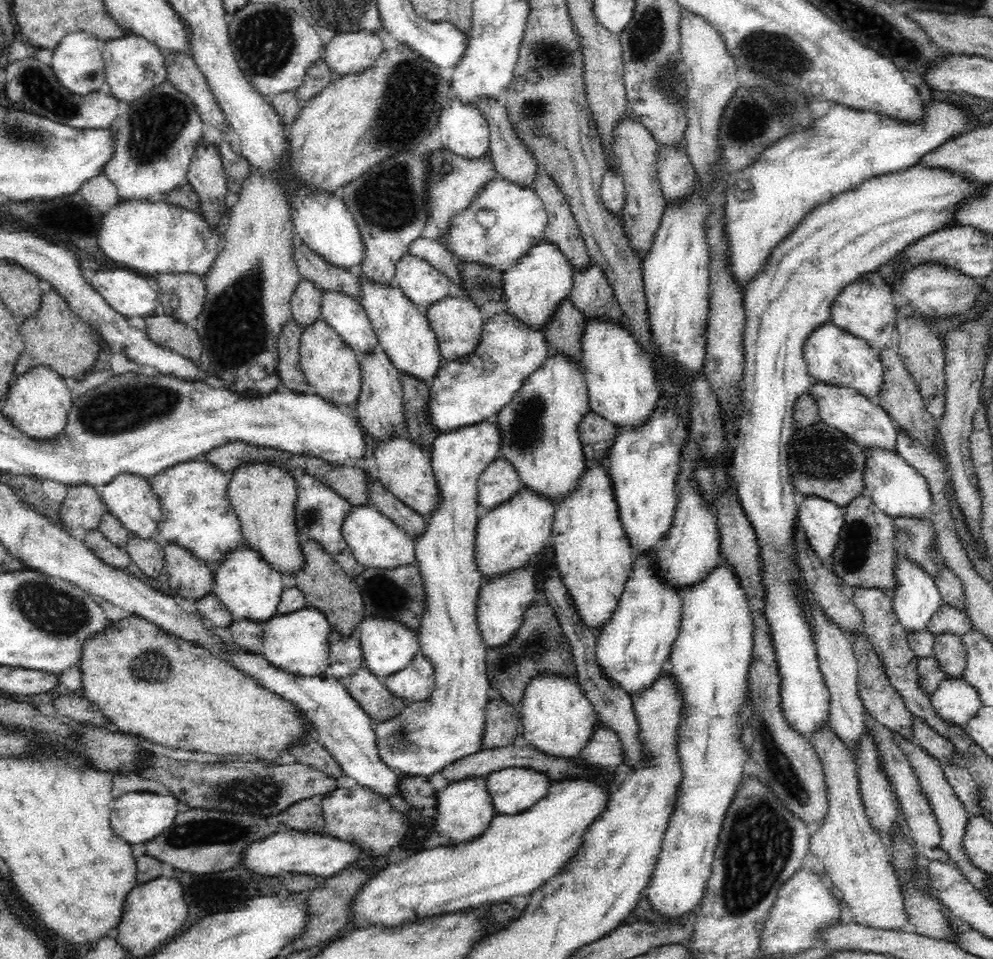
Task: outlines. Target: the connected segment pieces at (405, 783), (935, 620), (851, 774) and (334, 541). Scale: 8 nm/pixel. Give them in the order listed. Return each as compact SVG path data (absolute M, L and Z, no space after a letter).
M402 775L399 780L400 796L416 809L436 808L438 802L430 783L430 778L424 776Z
M948 601L941 602L940 608L932 614L927 626L935 637L948 632L961 637L970 628L973 628L973 624L966 607L952 605Z
M829 724L820 728L811 742L823 765L828 784L828 816L822 828L811 835L809 856L817 860L828 874L831 883L847 901L854 921L882 930L914 932L914 925L906 914L905 900L900 889L901 880L893 864L889 863L884 844L869 825L860 800L858 765L853 753L838 739Z
M294 469L291 473L296 479L297 507L295 517L302 539L320 544L325 552L333 555L333 560L341 566L350 578L358 576L365 568L348 551L341 527L344 518L352 510L352 504L326 483L308 474L304 469Z

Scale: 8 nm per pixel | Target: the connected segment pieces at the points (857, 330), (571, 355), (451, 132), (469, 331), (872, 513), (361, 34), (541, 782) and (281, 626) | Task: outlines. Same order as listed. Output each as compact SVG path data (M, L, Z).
M877 271L862 273L856 281L846 285L833 301L830 322L854 337L864 338L878 351L889 347L899 311L892 300L893 292L893 285L888 285Z
M568 299L554 312L554 319L544 331L550 354L562 355L581 365L583 353L582 337L587 328L587 318Z
M451 100L440 115L442 142L460 158L480 159L489 154L489 122L479 107L464 108Z
M466 296L459 298L444 297L428 308L426 316L437 337L440 354L445 360L456 360L458 357L468 356L480 343L485 320L480 315L480 308L472 301L472 298Z
M868 494L856 496L845 507L844 526L840 530L837 548L827 559L828 566L845 584L853 588L894 590L893 566L898 552L895 542L895 522L882 512Z
M342 29L325 45L324 60L331 66L336 76L362 74L376 65L376 60L383 51L382 40L374 29Z
M527 766L492 772L487 780L496 815L525 812L542 800L553 785L548 774Z
M304 607L296 612L278 614L264 625L264 640L260 653L274 667L303 678L324 675L331 663L329 636L333 629L326 615L316 607Z

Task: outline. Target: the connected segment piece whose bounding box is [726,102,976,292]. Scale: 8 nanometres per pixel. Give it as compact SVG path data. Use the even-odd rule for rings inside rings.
M924 102L924 111L926 111L926 116L924 116L926 120L918 126L913 126L913 124L900 122L898 119L876 114L874 111L861 111L844 105L832 104L829 112L812 124L810 130L783 136L764 149L764 152L752 164L742 168L740 172L727 176L726 235L727 240L730 240L728 257L731 258L731 272L735 274L744 292L749 282L764 268L773 246L782 237L788 236L810 209L816 208L822 201L832 200L840 192L852 189L854 185L862 184L869 177L910 168L916 165L925 154L936 150L952 136L960 135L968 130L976 130L976 128L969 128L967 114L948 102Z

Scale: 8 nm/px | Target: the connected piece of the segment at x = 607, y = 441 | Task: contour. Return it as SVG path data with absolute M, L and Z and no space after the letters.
M590 411L578 422L578 431L587 462L596 461L608 467L609 448L619 434L619 427Z

